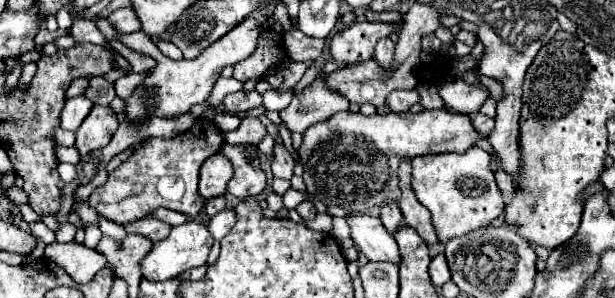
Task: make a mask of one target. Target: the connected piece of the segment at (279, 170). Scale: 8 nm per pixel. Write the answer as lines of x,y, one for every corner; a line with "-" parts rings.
278,135
274,139
274,159
272,159
272,173
274,177
282,177
282,179
290,179
294,173
294,159
290,155
290,151
284,147
282,137

